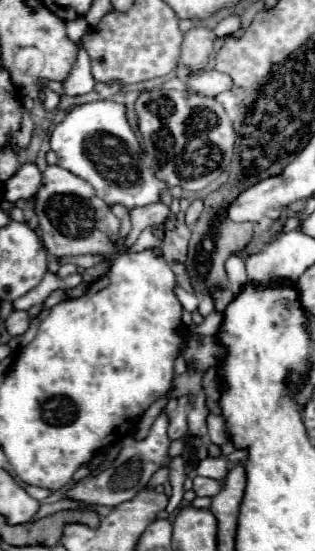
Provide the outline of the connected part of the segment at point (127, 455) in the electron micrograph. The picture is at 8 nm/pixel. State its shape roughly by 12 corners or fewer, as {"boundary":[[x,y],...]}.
{"boundary":[[159,415],[145,439],[123,443],[107,469],[81,479],[67,499],[117,507],[169,461]]}

